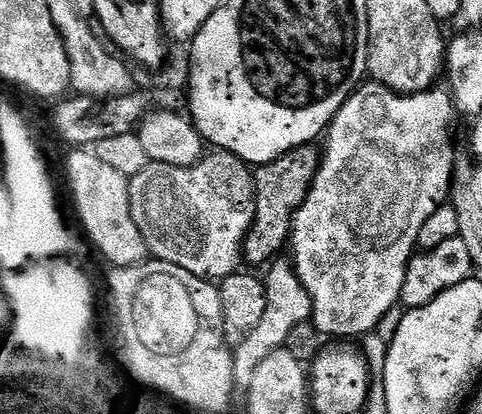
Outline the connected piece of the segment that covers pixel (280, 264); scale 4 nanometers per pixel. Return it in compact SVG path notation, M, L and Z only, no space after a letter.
M284 258L276 259L265 274L264 282L267 290L267 307L263 312L263 319L244 339L236 345L233 358L234 387L241 392L247 392L251 386L252 375L260 362L275 350L284 347L286 338L291 330L299 323L308 321L313 313L313 299L303 287L301 279L296 274L292 263Z

